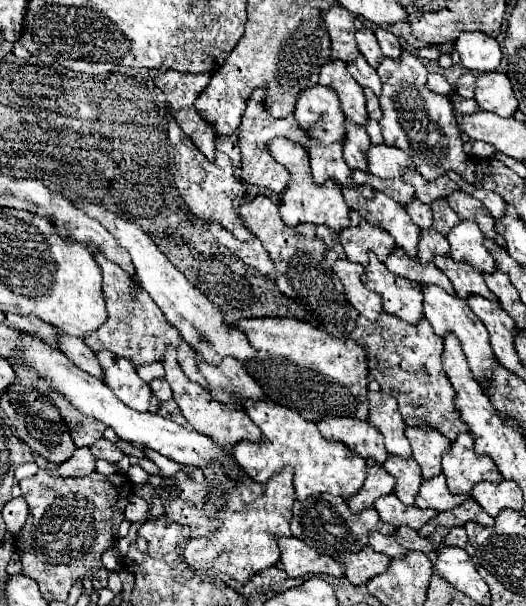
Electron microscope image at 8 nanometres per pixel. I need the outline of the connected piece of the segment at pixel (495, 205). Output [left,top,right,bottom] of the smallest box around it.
[448,172,506,220]

